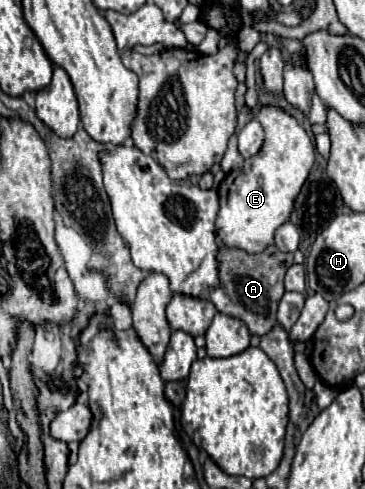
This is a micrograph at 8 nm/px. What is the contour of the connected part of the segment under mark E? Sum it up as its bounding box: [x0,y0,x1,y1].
[217,108,315,254]

